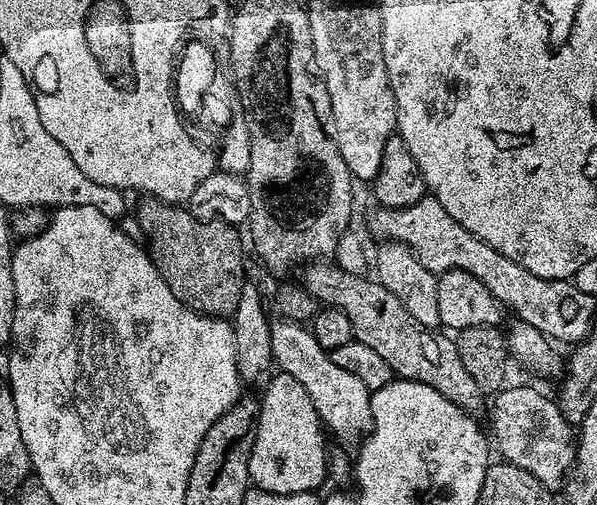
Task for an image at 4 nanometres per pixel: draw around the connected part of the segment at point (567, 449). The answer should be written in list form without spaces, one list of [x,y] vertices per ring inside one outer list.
[[[504,386],[502,390],[494,396],[495,404],[491,407],[491,431],[493,443],[499,446],[499,451],[506,462],[515,466],[520,466],[526,472],[537,477],[545,486],[550,489],[557,488],[559,483],[572,474],[575,465],[575,449],[577,446],[577,431],[570,419],[566,419],[563,411],[560,410],[558,402],[551,399],[543,391],[538,391],[535,387],[510,387]]]

